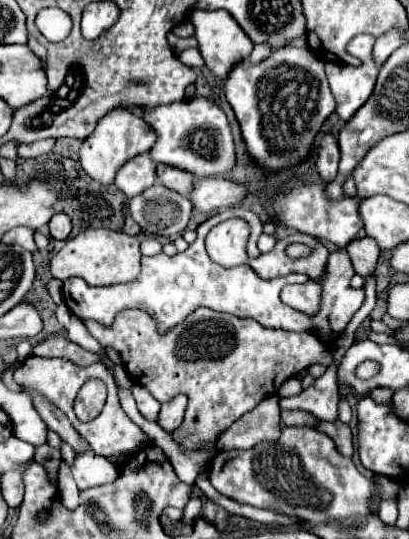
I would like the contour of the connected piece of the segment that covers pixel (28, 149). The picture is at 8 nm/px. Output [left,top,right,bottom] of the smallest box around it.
[18,139,56,157]

